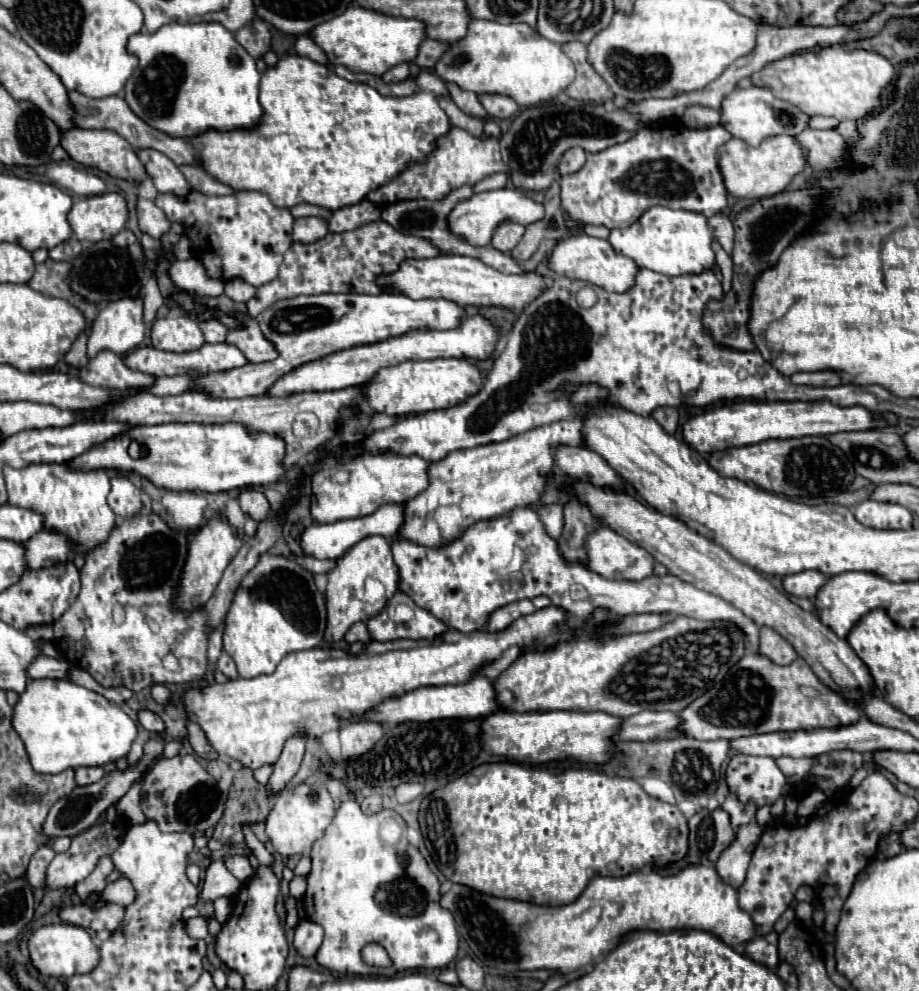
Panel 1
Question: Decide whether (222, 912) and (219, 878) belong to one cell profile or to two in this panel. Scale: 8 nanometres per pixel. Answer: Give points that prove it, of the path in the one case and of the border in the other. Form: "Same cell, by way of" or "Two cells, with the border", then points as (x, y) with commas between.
Two cells, with the border (214, 902), (217, 899), (220, 899), (221, 897), (230, 898)

